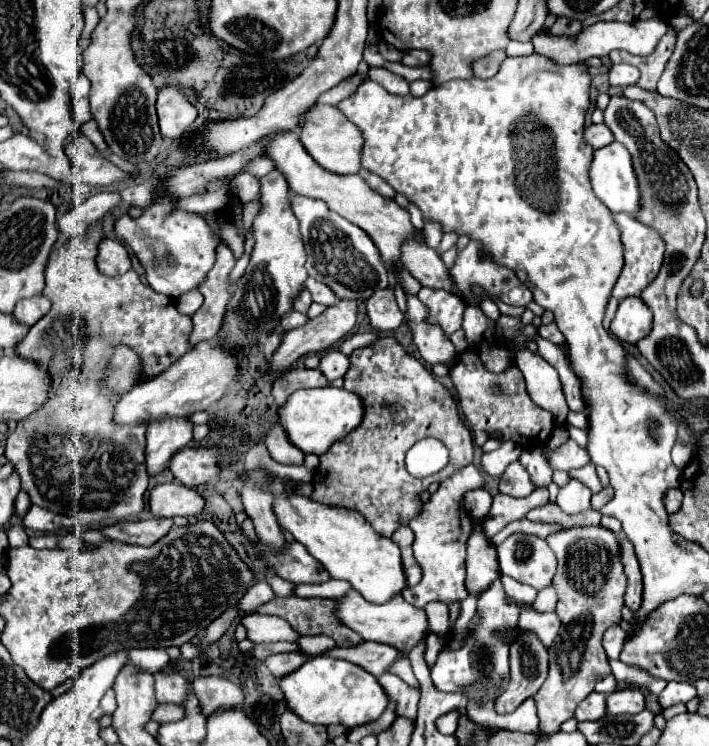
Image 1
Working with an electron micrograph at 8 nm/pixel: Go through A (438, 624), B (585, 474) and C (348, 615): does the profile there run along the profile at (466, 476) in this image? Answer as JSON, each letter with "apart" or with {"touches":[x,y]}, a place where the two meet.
{"A":{"touches":[436,601]},"B":"apart","C":{"touches":[409,603]}}

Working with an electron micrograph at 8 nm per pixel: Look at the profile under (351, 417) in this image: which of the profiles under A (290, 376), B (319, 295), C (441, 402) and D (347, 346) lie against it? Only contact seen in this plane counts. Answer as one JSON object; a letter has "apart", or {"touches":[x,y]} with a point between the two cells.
{"A":{"touches":[304,388]},"B":"apart","C":{"touches":[358,425]},"D":"apart"}

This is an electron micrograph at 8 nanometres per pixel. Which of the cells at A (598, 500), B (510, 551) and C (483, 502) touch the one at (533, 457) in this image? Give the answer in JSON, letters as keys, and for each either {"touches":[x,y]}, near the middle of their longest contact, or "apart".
{"A":"apart","B":"apart","C":"apart"}

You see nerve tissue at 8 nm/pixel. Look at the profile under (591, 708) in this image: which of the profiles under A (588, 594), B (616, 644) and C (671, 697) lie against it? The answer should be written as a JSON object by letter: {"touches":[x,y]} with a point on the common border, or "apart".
{"A":{"touches":[581,700]},"B":"apart","C":"apart"}

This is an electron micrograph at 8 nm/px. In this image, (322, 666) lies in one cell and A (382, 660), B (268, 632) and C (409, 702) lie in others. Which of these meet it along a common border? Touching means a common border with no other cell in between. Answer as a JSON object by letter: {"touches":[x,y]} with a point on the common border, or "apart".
{"A":{"touches":[353,663]},"B":"apart","C":{"touches":[383,689]}}

